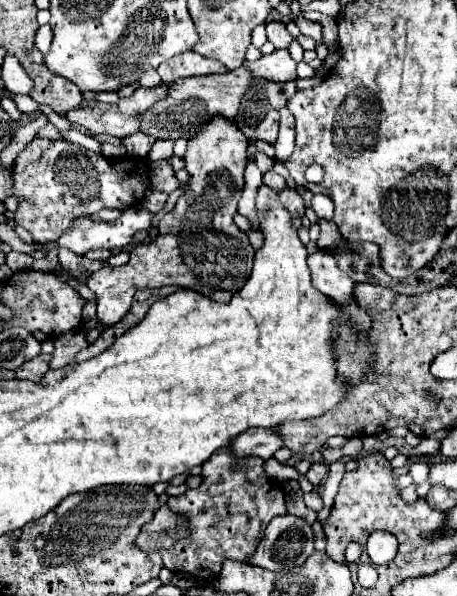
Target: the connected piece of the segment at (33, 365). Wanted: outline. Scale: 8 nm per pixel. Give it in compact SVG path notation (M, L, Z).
M38 354L38 358L24 362L18 370L16 370L16 378L20 380L32 380L32 382L40 382L40 378L48 372L48 362L50 362L50 354Z

